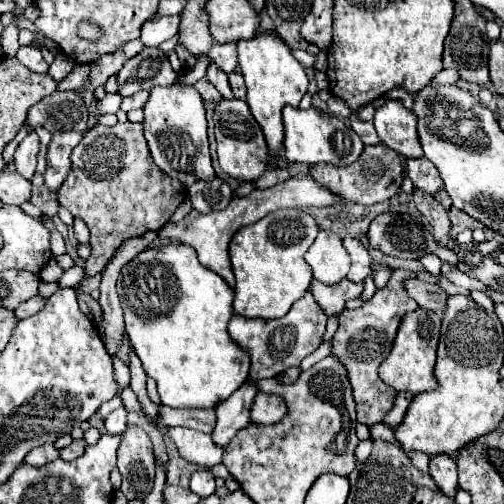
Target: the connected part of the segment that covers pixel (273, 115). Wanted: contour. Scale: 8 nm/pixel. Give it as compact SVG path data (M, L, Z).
M264 33L248 41L238 43L238 59L240 59L240 69L246 81L246 103L262 127L264 139L268 143L268 153L270 157L278 157L282 149L282 139L284 139L284 125L282 125L282 109L286 105L298 107L300 99L304 97L308 89L308 77L304 67L292 57L290 47L286 43L280 43L274 33Z

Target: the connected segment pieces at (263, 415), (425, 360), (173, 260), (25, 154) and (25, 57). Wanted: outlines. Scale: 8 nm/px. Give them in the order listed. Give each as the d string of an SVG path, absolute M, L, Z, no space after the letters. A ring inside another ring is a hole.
M258 393L250 407L250 421L260 425L278 423L280 419L284 419L284 415L286 415L286 403L278 395Z
M420 307L404 315L394 339L394 347L378 369L378 375L386 385L396 391L410 391L412 395L432 391L432 387L436 387L436 379L432 379L432 367L436 363L440 321L442 317L438 313L424 311Z
M172 243L142 251L122 267L116 287L124 309L128 339L140 357L146 375L156 381L162 405L210 409L216 407L218 401L228 399L246 381L250 371L248 355L244 355L226 333L228 319L234 313L234 291L224 283L224 279L220 279L220 275L200 265L192 247Z
M30 133L16 149L14 153L14 165L16 173L20 173L24 179L32 179L36 171L36 155L38 155L38 135Z
M20 47L16 51L16 59L34 73L46 73L48 71L48 65L46 65L42 53L38 49L34 49L34 47Z

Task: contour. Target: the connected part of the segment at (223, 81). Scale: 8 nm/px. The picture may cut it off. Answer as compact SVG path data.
M210 65L208 73L206 73L206 79L220 91L222 99L234 99L234 93L230 89L230 83L228 83L228 77L222 69L218 69L216 65Z

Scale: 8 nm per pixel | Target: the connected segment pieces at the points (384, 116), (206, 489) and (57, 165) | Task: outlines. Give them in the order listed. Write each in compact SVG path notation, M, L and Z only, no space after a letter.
M386 101L376 109L374 127L386 147L406 159L422 157L420 141L416 139L416 115L412 115L410 109L404 109L400 101Z
M194 471L190 477L190 489L200 497L210 497L216 491L214 475L210 471Z
M60 131L52 135L48 155L46 155L46 171L44 171L44 185L48 191L58 191L64 179L70 173L70 153L80 143L82 133L76 131Z

